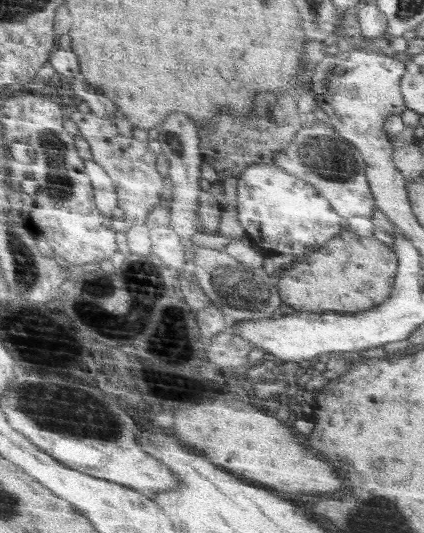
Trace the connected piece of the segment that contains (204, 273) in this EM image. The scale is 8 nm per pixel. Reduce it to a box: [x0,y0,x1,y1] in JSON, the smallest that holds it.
[195,247,284,321]

